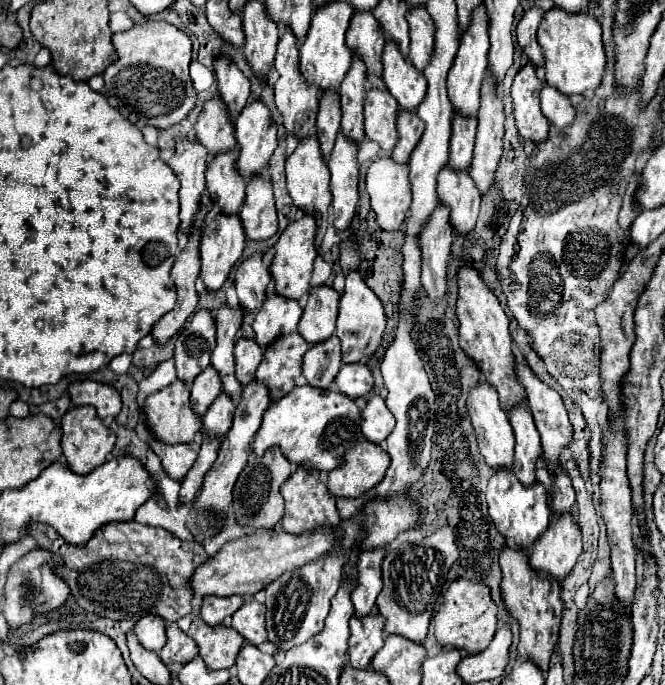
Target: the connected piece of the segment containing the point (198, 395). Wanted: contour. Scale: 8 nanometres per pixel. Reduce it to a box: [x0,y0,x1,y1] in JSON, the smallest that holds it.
[191,366,223,416]

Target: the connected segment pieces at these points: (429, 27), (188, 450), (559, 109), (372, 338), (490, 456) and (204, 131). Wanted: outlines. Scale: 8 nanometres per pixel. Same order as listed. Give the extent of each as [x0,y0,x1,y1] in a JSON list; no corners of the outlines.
[[407,6,435,72],[149,438,201,482],[541,86,575,130],[335,272,387,364],[467,384,515,470],[195,98,235,156]]

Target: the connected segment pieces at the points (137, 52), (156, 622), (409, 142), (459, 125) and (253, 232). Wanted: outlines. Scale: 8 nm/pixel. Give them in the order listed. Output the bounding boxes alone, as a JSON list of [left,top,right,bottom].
[[103,20,197,128],[135,616,167,652],[393,110,423,164],[447,114,477,172],[239,174,277,240]]

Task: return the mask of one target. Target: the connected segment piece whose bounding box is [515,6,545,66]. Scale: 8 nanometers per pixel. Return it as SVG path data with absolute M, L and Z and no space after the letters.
M537 6L529 8L523 14L523 18L521 18L521 22L517 24L517 30L515 30L517 32L517 44L523 48L523 52L529 56L529 60L535 66L543 66L543 62L545 62L541 46L537 42L537 28L539 28L539 24L543 20L543 14L545 12L541 8L537 8Z

